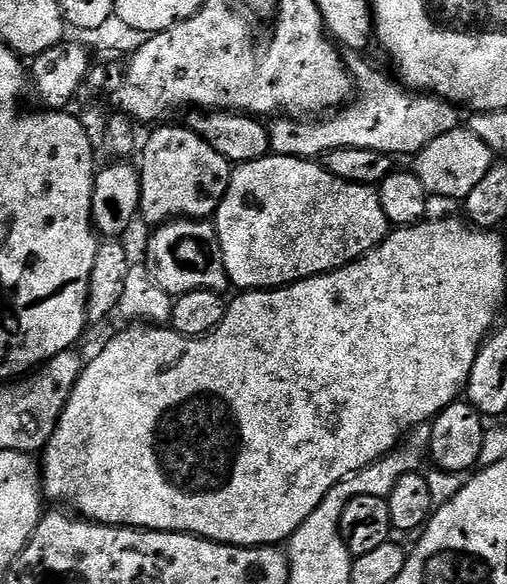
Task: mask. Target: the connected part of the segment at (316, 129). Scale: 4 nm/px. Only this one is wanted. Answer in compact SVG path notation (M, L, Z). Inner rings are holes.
M357 55L354 57L357 58L354 59L353 65L351 61L351 69L354 88L358 91L357 100L360 100L336 112L333 116L318 121L296 123L291 119L279 119L281 121L274 126L271 125L269 129L270 150L276 156L315 159L337 149L367 149L390 157L397 157L397 155L410 155L410 157L413 157L421 153L435 139L460 128L461 121L459 121L458 115L460 112L455 105L429 95L409 94L395 81L393 83L381 72L373 69L365 60L359 58L362 56Z

